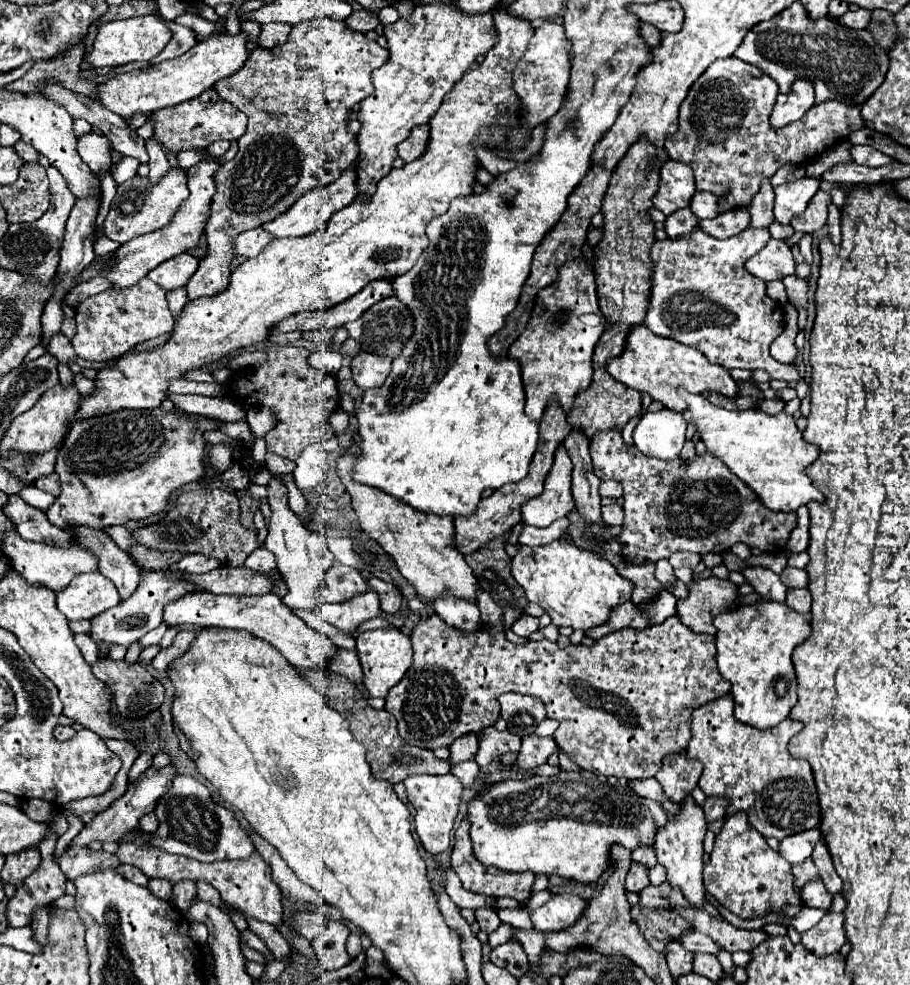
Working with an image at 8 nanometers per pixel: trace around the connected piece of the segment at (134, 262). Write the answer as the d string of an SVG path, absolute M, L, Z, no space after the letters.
M205 159L201 163L197 163L195 167L189 169L189 181L187 181L187 187L189 187L189 197L185 199L185 203L179 207L177 215L173 217L173 223L169 223L169 227L163 227L161 231L155 231L155 233L149 233L149 235L141 235L141 237L135 237L131 239L129 243L121 245L117 251L115 251L115 265L111 267L111 271L103 273L101 277L109 279L113 283L113 287L117 289L123 289L123 287L131 287L133 283L141 281L151 269L155 269L159 263L175 257L175 255L181 255L181 253L187 253L191 251L193 247L197 247L199 243L199 237L203 235L205 231L205 223L209 219L209 205L211 205L211 199L215 195L215 181L213 181L213 173L217 171L217 163L213 163L213 159Z

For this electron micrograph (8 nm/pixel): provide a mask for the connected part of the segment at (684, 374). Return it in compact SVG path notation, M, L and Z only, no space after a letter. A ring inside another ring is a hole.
M641 325L631 329L623 355L611 359L607 363L607 371L627 387L637 389L641 393L649 393L653 401L659 401L663 403L663 407L681 413L686 411L687 406L678 396L678 387L685 387L689 393L715 391L729 399L735 399L739 395L737 381L731 377L731 373L725 367L709 365L705 355L701 355L701 351L697 351L695 347L681 345L667 337L659 337Z

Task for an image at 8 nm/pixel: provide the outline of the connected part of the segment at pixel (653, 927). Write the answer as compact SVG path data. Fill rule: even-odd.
M637 905L631 909L631 917L639 925L639 931L645 935L649 945L659 953L667 953L669 939L677 941L681 935L685 935L685 931L693 931L693 927L689 927L679 913L667 909L643 909Z

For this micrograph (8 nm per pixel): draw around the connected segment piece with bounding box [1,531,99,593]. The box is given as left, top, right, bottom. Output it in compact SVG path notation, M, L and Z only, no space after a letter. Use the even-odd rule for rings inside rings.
M7 531L1 537L1 545L3 545L3 553L13 559L13 567L19 571L19 575L23 575L23 579L27 579L31 585L47 587L53 593L63 591L71 583L71 579L75 575L99 571L97 555L93 555L93 551L89 551L89 549L85 549L81 545L61 549L61 547L55 547L55 545L33 543L33 541L21 539L21 535L17 535L17 531Z

